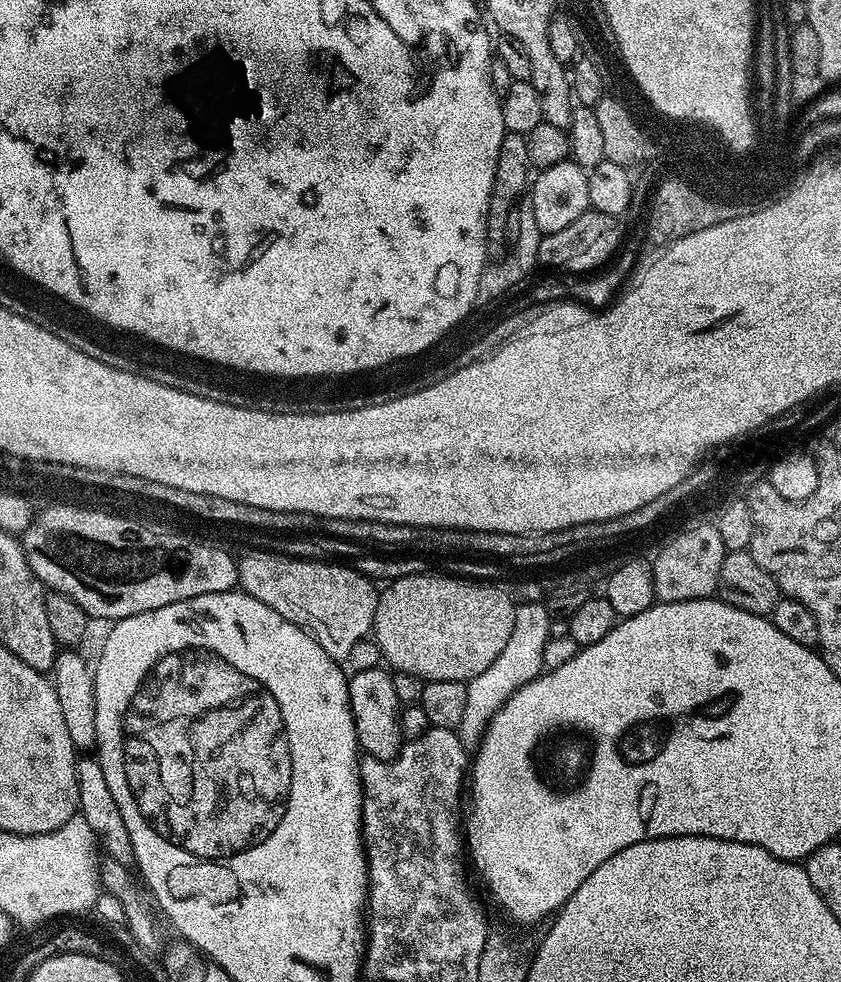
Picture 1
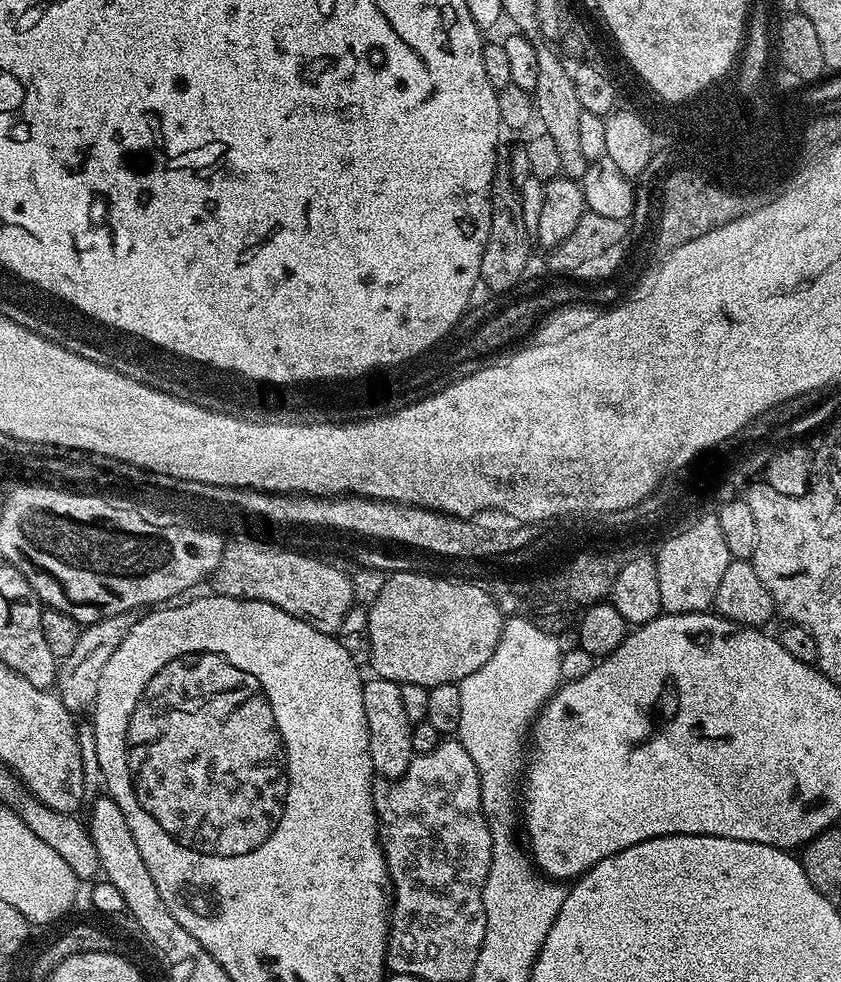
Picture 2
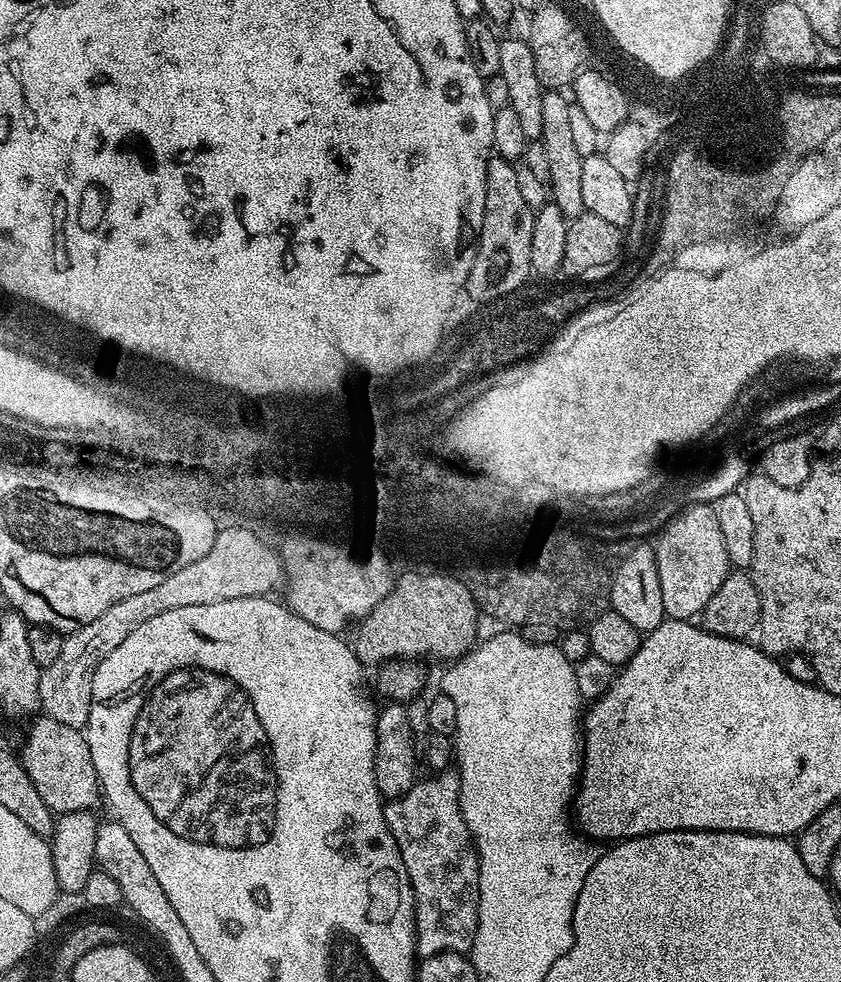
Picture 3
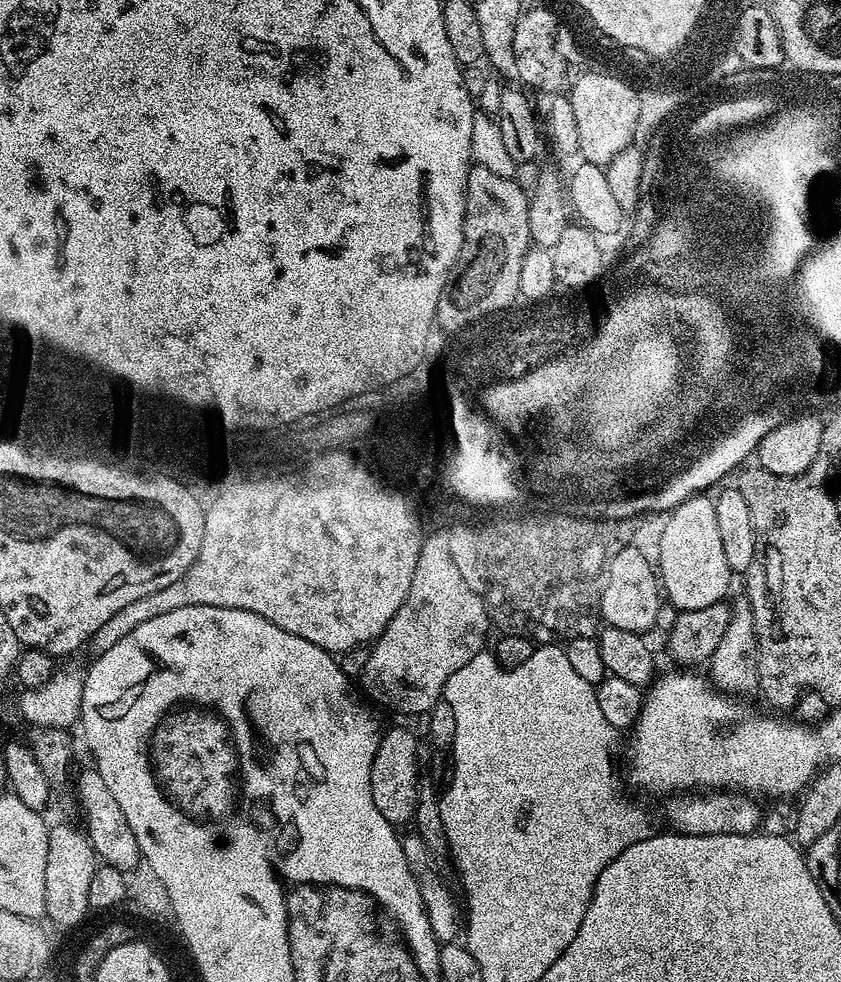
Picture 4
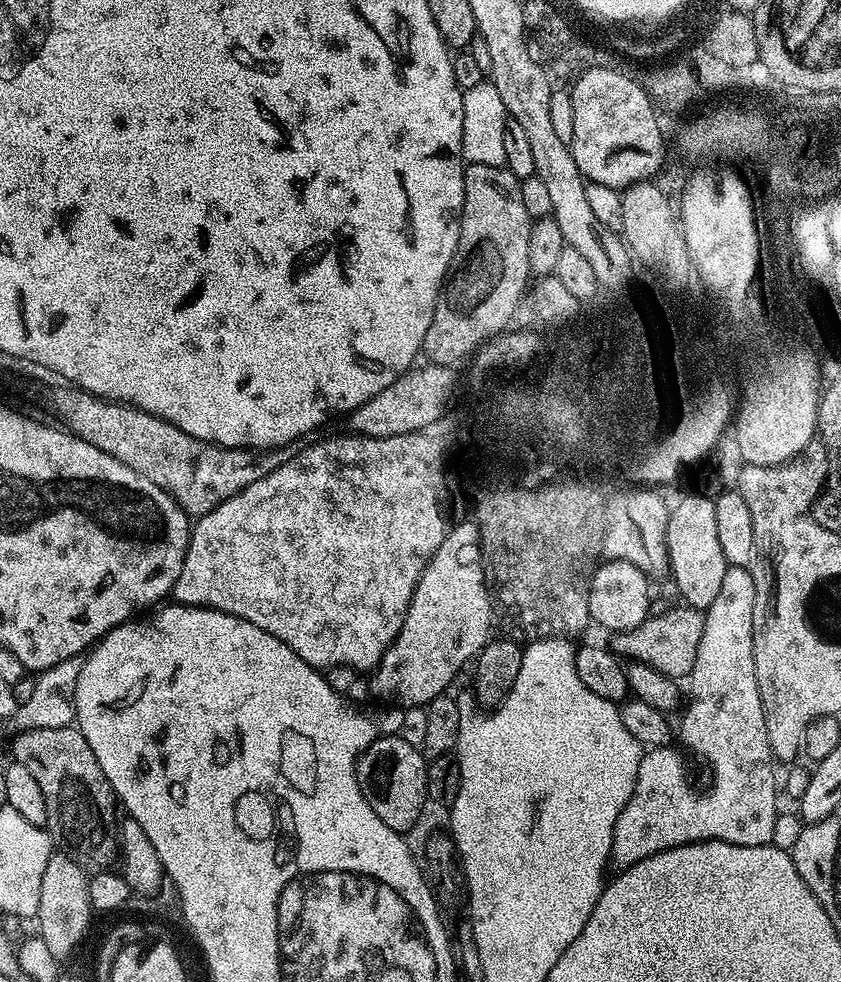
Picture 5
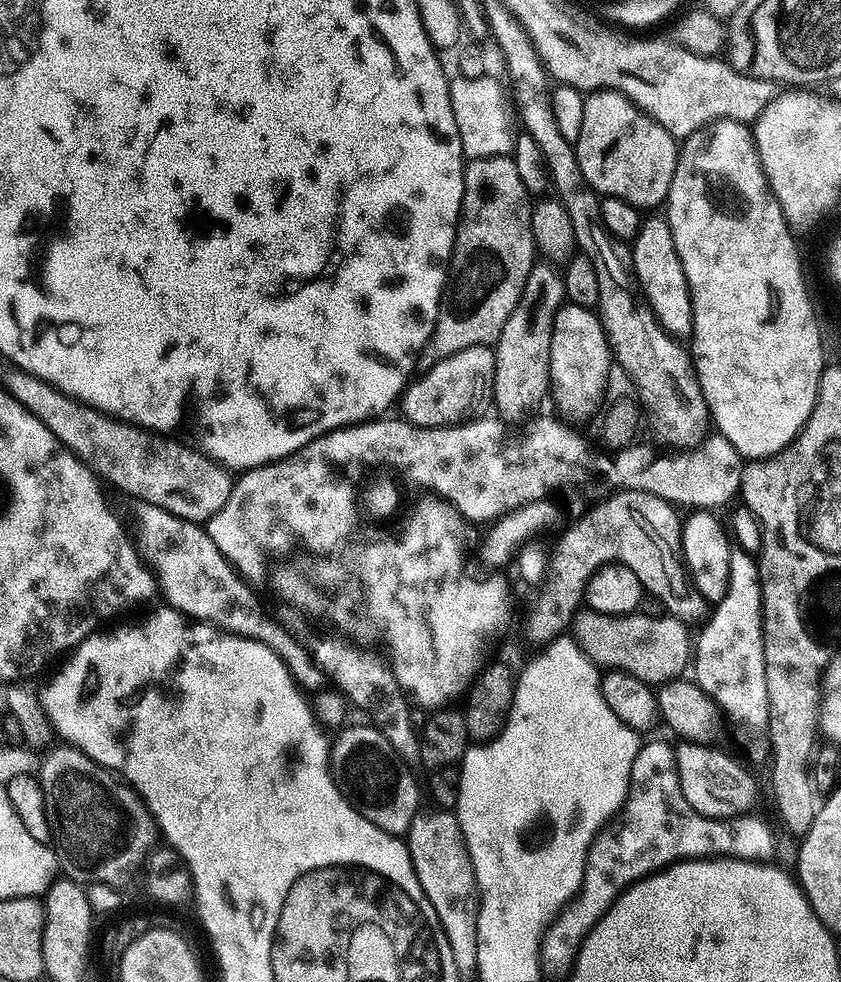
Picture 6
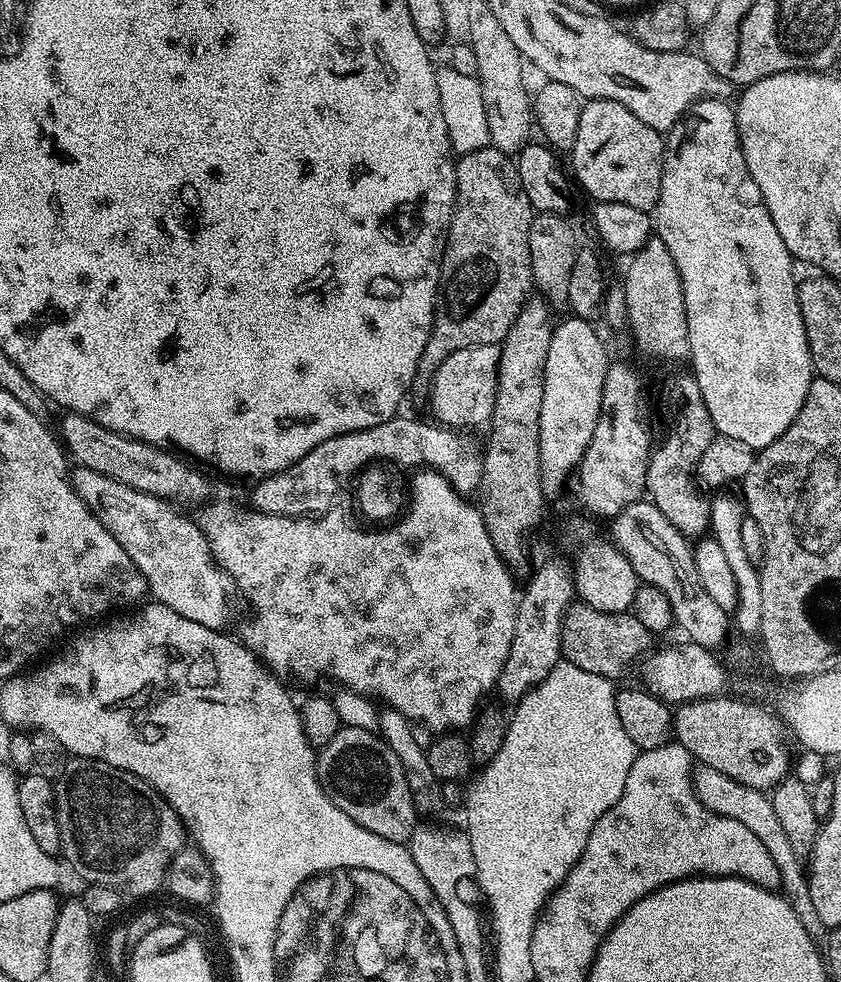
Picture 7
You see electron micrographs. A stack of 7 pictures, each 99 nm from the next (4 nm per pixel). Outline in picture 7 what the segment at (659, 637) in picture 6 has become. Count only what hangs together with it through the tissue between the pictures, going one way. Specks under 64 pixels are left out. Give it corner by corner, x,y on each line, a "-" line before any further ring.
574,602
566,610
560,631
560,655
565,661
590,674
617,678
639,656
647,657
652,648
653,633
633,616
631,611
607,612
594,610
594,606

